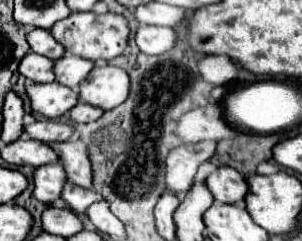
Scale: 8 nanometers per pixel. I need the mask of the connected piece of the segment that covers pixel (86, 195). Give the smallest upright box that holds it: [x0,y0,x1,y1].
[61,183,103,213]

